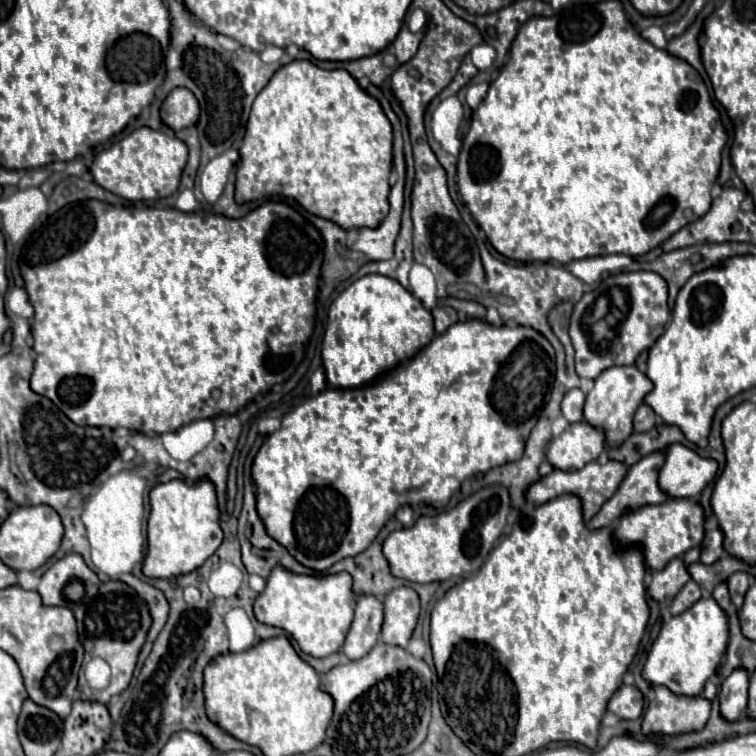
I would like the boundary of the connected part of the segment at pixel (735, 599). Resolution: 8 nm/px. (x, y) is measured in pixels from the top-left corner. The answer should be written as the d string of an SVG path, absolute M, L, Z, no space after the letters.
M735 572L729 576L727 580L727 588L729 588L729 596L731 596L731 604L735 608L741 608L745 592L749 588L749 576L745 572Z

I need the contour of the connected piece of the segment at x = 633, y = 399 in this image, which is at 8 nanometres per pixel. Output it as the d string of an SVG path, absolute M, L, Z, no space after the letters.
M635 366L607 368L597 376L593 390L587 394L583 420L605 434L605 444L609 448L617 448L633 434L633 414L643 402L643 398L651 392L651 388L651 380L645 374L641 374Z

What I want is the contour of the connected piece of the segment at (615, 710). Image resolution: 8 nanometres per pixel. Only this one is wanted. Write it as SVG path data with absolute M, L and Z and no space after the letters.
M621 686L609 700L607 710L621 720L635 720L643 712L643 696L637 686Z

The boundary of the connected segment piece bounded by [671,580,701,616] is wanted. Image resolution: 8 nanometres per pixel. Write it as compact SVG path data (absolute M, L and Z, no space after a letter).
M689 580L689 582L685 584L685 588L681 588L681 592L675 596L675 600L673 600L673 604L671 604L671 614L677 616L677 614L685 612L685 608L693 606L699 598L701 598L701 588L699 588L699 584L693 582L693 580Z

